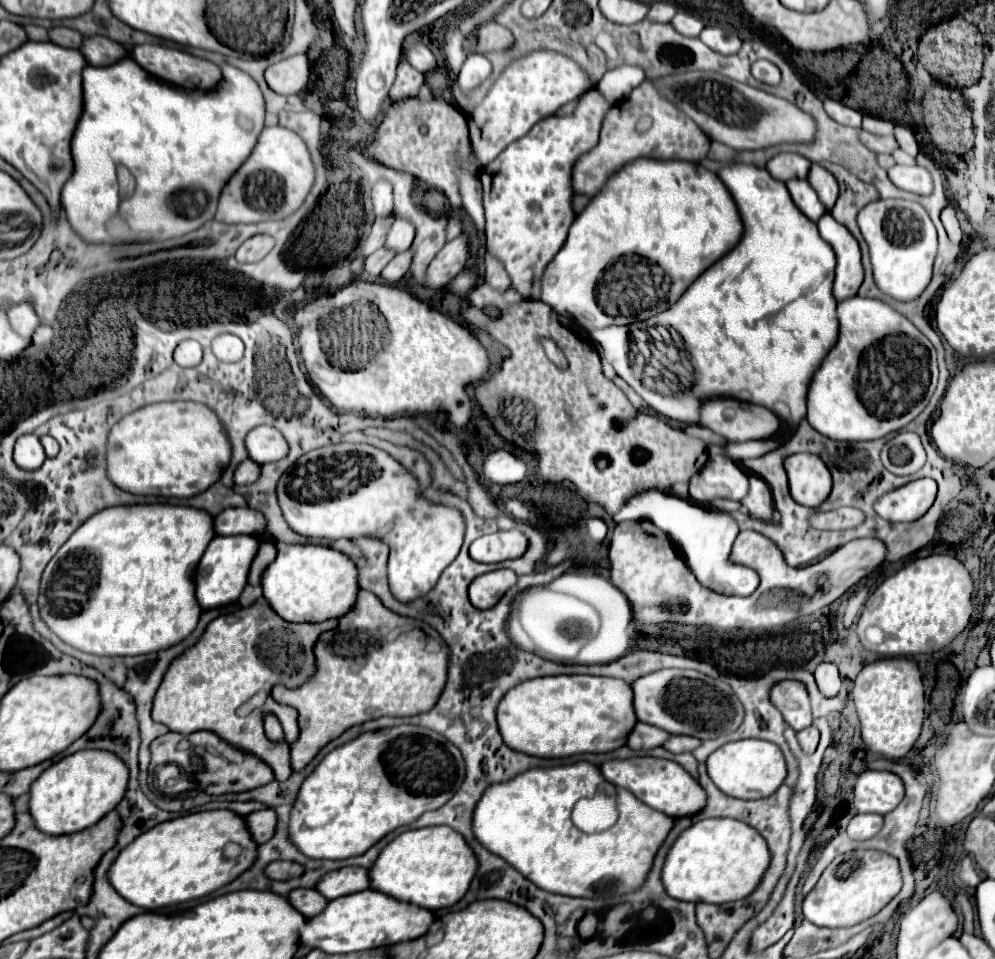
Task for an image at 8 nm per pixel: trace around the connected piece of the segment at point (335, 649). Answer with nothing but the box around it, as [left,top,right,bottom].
[271,590,449,770]

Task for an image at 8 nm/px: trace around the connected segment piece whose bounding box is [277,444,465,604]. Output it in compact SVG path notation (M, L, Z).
M359 444L353 448L359 456L371 458L373 478L367 484L361 484L353 492L341 492L337 498L321 500L321 502L301 502L293 498L287 488L281 488L283 482L277 484L277 500L283 510L287 524L303 536L319 536L319 538L359 538L373 536L389 544L389 588L391 594L409 604L429 590L435 588L443 570L457 558L465 524L455 508L447 508L441 504L431 504L429 500L419 496L417 480L387 452L377 450L367 444Z

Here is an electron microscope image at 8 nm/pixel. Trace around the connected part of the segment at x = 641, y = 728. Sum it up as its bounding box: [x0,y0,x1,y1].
[627,722,669,750]

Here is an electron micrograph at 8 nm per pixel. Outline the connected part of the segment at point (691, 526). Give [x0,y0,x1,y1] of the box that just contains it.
[631,490,759,596]

